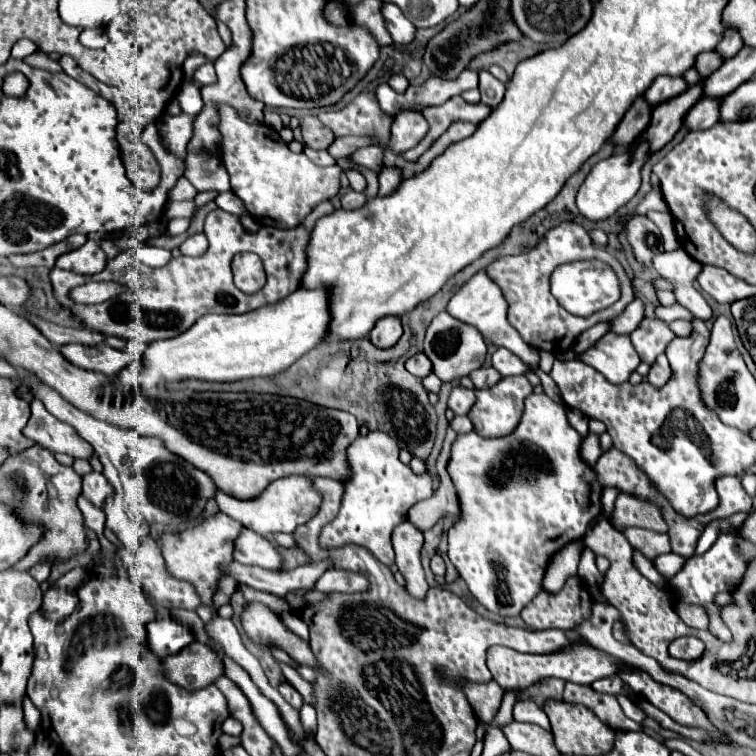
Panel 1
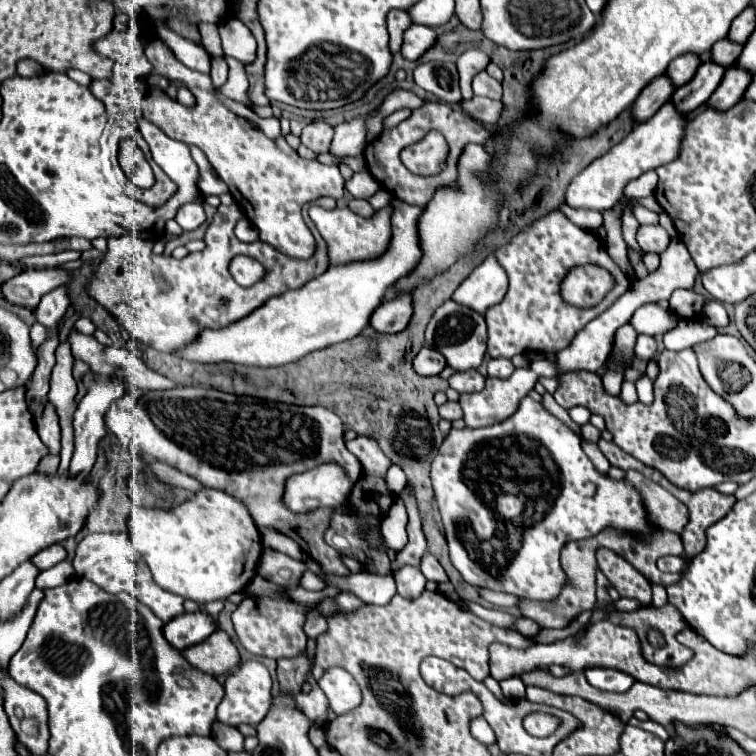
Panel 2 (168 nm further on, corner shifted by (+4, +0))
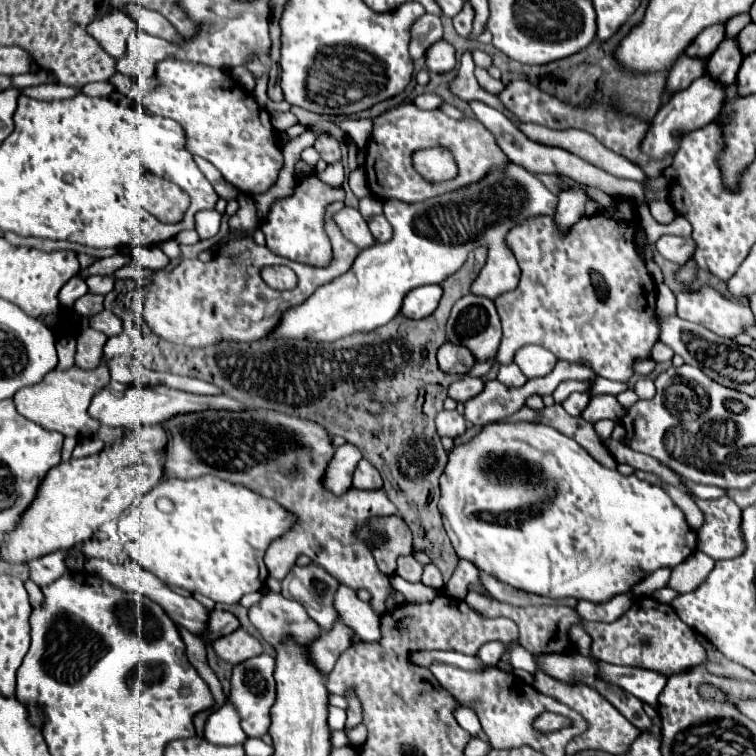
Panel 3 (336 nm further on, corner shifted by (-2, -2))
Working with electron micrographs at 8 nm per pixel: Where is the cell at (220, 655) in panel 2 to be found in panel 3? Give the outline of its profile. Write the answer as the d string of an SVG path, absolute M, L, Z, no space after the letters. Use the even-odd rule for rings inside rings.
M238 629L230 635L222 635L214 641L214 651L220 659L236 665L242 663L254 655L260 655L264 651L264 645L260 639L252 637L244 629Z

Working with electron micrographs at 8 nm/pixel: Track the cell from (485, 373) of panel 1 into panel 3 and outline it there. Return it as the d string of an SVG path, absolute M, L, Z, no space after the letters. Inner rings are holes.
M464 375L460 377L458 381L454 381L448 389L448 397L458 401L458 403L466 403L468 399L472 399L474 395L478 395L484 387L484 381L480 377L470 377L470 375Z

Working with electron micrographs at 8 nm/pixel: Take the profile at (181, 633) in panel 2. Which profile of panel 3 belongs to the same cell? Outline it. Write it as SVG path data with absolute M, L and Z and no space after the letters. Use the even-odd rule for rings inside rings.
M214 609L210 615L210 627L206 633L206 641L214 641L222 635L228 635L240 627L240 621L230 613L230 611L220 611Z

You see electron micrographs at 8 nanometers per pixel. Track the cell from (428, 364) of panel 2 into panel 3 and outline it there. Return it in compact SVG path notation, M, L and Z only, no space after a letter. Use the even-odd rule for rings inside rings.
M444 343L438 351L438 365L446 373L468 373L476 363L476 357L470 349L456 345L456 343Z

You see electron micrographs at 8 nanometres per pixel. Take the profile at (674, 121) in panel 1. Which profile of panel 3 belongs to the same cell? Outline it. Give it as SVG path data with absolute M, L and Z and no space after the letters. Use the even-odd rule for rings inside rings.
M728 37L724 39L718 49L708 57L708 67L706 71L714 77L720 79L720 83L724 85L732 85L736 81L736 73L740 69L744 55L738 47L736 37Z

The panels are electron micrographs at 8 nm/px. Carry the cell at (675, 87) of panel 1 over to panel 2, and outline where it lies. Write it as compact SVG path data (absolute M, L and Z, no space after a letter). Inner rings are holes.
M678 57L676 61L672 61L672 65L668 65L664 75L670 77L672 85L682 87L686 81L690 81L694 77L698 65L700 65L698 57Z

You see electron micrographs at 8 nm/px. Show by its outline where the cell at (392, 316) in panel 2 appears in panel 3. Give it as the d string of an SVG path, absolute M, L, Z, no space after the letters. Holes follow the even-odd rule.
M424 285L418 289L412 289L402 305L402 313L410 319L422 319L436 311L442 297L440 285Z

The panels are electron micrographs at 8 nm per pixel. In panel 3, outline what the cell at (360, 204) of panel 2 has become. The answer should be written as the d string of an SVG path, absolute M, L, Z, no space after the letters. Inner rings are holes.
M384 215L374 217L374 219L368 223L368 227L370 227L370 233L374 235L376 243L386 243L386 241L390 241L390 237L392 237L392 227L390 227L390 223L386 221Z

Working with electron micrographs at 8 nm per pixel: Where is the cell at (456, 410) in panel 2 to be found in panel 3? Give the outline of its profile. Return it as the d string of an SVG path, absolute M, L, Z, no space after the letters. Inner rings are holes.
M440 411L436 415L436 431L440 437L460 437L466 431L466 421L458 411Z

